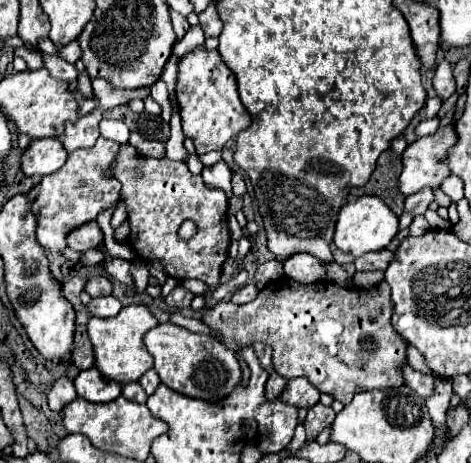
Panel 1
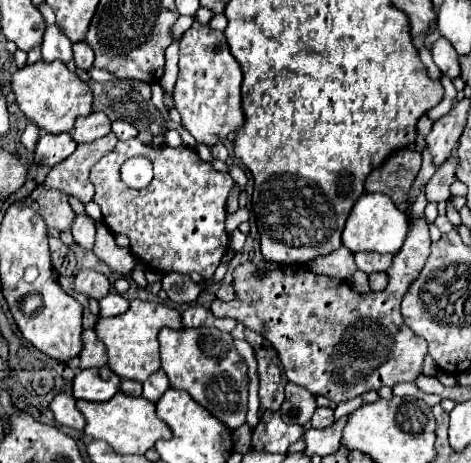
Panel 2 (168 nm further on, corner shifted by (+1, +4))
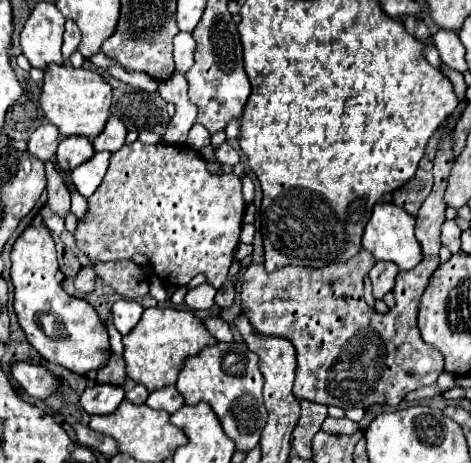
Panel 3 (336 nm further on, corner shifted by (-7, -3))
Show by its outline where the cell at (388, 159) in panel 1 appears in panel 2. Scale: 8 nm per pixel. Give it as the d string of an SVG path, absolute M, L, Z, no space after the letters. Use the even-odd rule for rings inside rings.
M402 149L394 153L380 169L376 169L366 179L368 193L384 193L388 195L400 211L410 209L410 187L420 171L422 155L412 149Z

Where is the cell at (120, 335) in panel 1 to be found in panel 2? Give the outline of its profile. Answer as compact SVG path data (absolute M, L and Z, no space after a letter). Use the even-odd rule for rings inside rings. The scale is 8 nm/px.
M134 299L130 303L130 309L122 313L120 317L112 319L98 319L96 335L104 345L108 347L108 367L120 377L120 379L132 379L144 383L152 373L160 369L160 353L158 353L158 333L162 327L174 327L182 329L182 313L166 307L162 303L152 301L140 301Z

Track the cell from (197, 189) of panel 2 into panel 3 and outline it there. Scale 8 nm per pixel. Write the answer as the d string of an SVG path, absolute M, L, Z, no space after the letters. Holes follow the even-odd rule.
M132 142L132 144L126 144L122 146L118 152L114 152L110 156L110 166L108 166L108 172L102 180L102 184L96 188L96 192L88 198L88 216L84 222L78 222L78 228L76 228L76 246L92 260L92 262L108 262L108 260L126 260L134 254L144 254L154 272L174 284L174 286L186 286L196 274L204 274L206 276L206 282L212 284L214 288L220 288L224 282L226 282L226 272L234 260L234 250L238 246L238 238L240 238L240 228L242 228L242 214L244 214L244 200L242 200L242 184L240 180L234 176L234 174L212 174L208 172L206 168L206 160L204 156L188 146L188 144L152 144L152 146L146 146L146 144L140 144L140 142Z

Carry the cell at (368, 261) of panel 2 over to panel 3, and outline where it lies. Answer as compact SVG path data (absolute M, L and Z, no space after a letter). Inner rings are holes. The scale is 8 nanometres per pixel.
M376 262L370 270L370 280L374 286L374 298L382 298L386 292L394 288L394 278L398 274L396 264L392 262Z

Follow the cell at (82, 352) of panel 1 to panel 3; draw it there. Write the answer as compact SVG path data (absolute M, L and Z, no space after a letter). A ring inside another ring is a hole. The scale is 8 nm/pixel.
M110 354L110 360L106 366L98 368L96 372L96 382L100 384L118 384L122 386L124 384L124 378L126 378L126 370L124 370L124 358L120 354Z

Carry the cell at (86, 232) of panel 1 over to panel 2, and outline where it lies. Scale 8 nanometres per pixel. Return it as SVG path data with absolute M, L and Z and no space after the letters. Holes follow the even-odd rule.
M42 185L42 193L38 197L38 213L40 217L48 223L48 227L54 227L58 231L70 229L72 221L74 221L74 211L68 203L68 195L64 195L58 189L46 189Z

